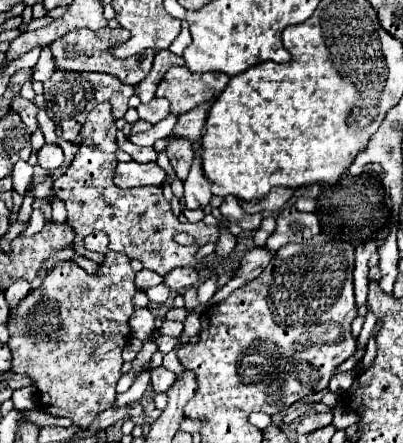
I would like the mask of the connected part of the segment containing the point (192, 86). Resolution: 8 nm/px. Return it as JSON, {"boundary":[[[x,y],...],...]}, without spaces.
{"boundary":[[[170,67],[164,79],[156,89],[156,97],[166,97],[170,101],[170,111],[174,115],[182,115],[200,107],[204,103],[212,103],[228,85],[230,77],[224,73],[190,73],[186,67]]]}

